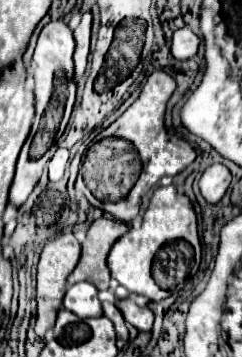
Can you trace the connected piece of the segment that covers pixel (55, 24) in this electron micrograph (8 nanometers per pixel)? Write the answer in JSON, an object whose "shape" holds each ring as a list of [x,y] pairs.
{"shape":[[[49,21],[39,35],[33,55],[37,115],[45,109],[51,97],[55,73],[67,73],[67,77],[73,75],[73,53],[73,31],[63,21]]]}

